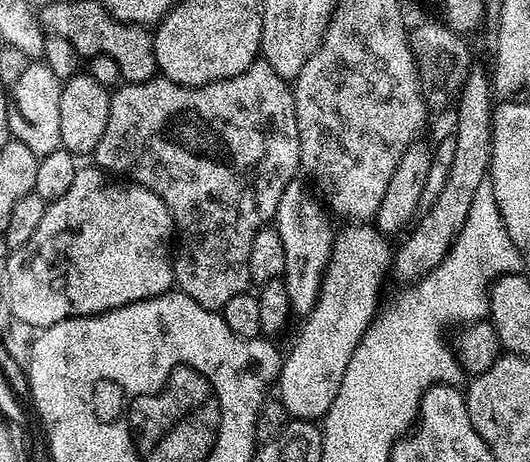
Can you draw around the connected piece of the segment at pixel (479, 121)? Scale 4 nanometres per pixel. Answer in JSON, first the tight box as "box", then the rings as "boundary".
{"box":[390,67,494,283],"boundary":[[[473,67],[469,69],[468,77],[462,82],[462,88],[459,90],[458,98],[459,97],[460,99],[457,101],[457,103],[456,100],[454,103],[454,109],[456,105],[456,134],[454,134],[454,159],[450,159],[446,163],[446,169],[448,169],[448,174],[446,174],[444,177],[444,186],[442,186],[441,189],[437,191],[436,198],[434,198],[432,201],[432,206],[430,206],[428,210],[426,210],[427,208],[425,208],[423,212],[419,214],[418,220],[415,222],[415,224],[413,224],[411,228],[407,230],[406,236],[403,238],[403,240],[405,239],[405,241],[402,242],[401,245],[397,247],[397,249],[395,246],[394,256],[391,258],[390,261],[391,276],[393,278],[396,276],[397,279],[400,281],[408,281],[404,283],[415,283],[419,281],[421,277],[424,277],[426,274],[428,274],[430,271],[434,271],[438,267],[438,263],[442,263],[442,259],[445,257],[445,255],[452,250],[452,244],[456,241],[456,236],[460,234],[460,232],[462,231],[462,227],[466,223],[466,215],[470,215],[470,203],[474,203],[474,195],[478,192],[479,185],[481,185],[482,182],[485,181],[485,179],[488,177],[488,168],[492,166],[492,110],[494,108],[494,94],[490,84],[489,70],[487,68],[485,70],[479,69],[479,67]]]}

